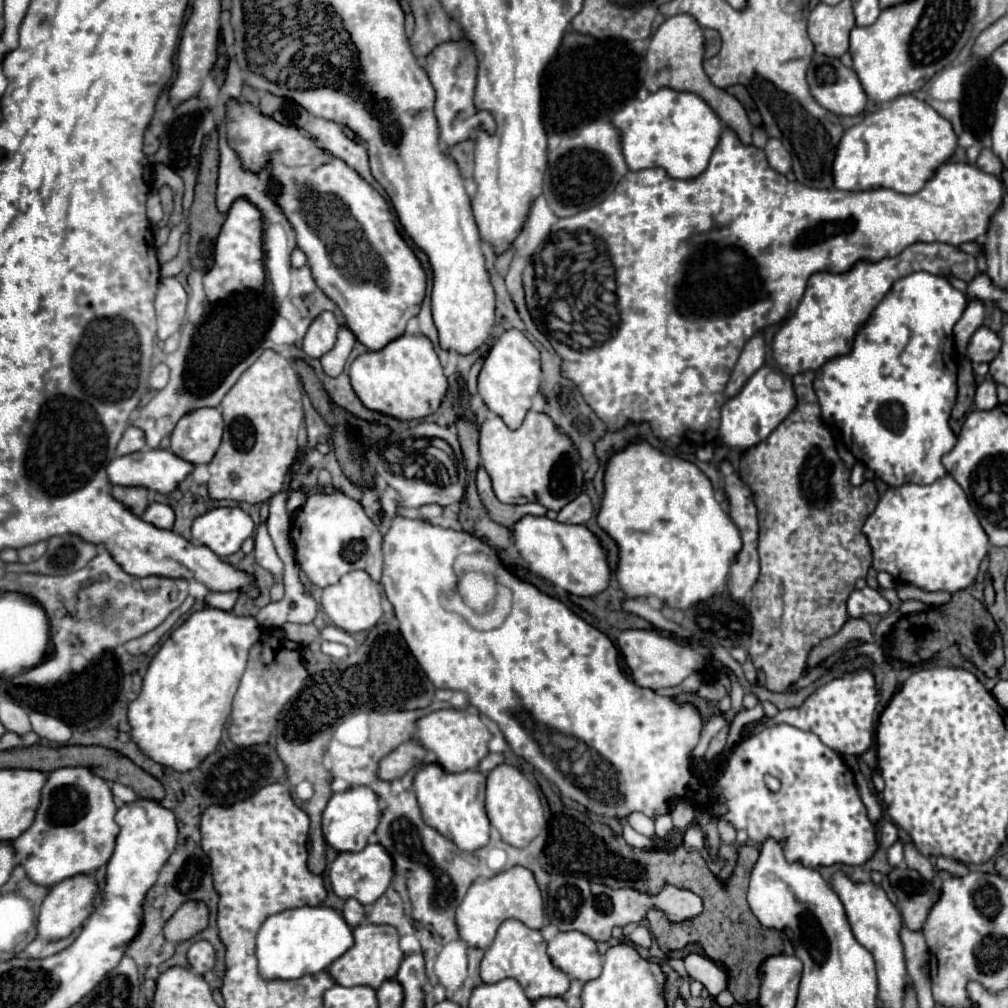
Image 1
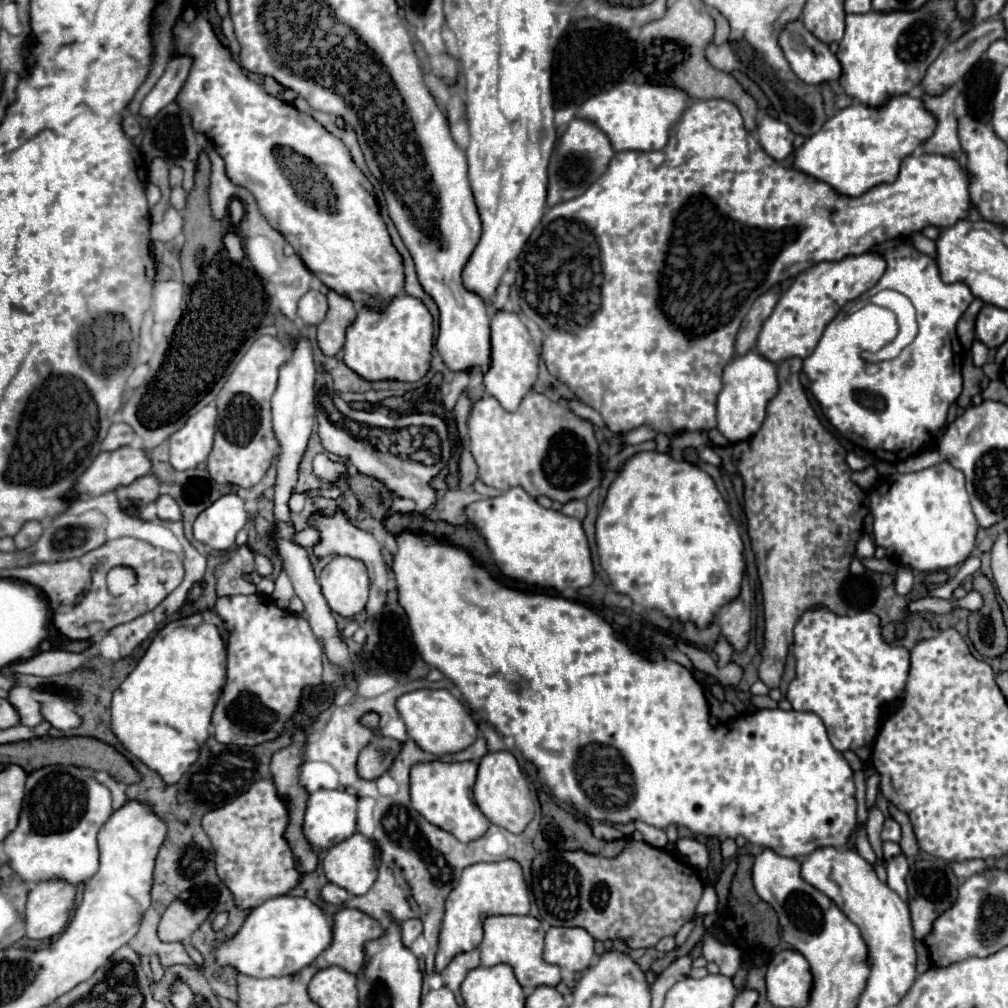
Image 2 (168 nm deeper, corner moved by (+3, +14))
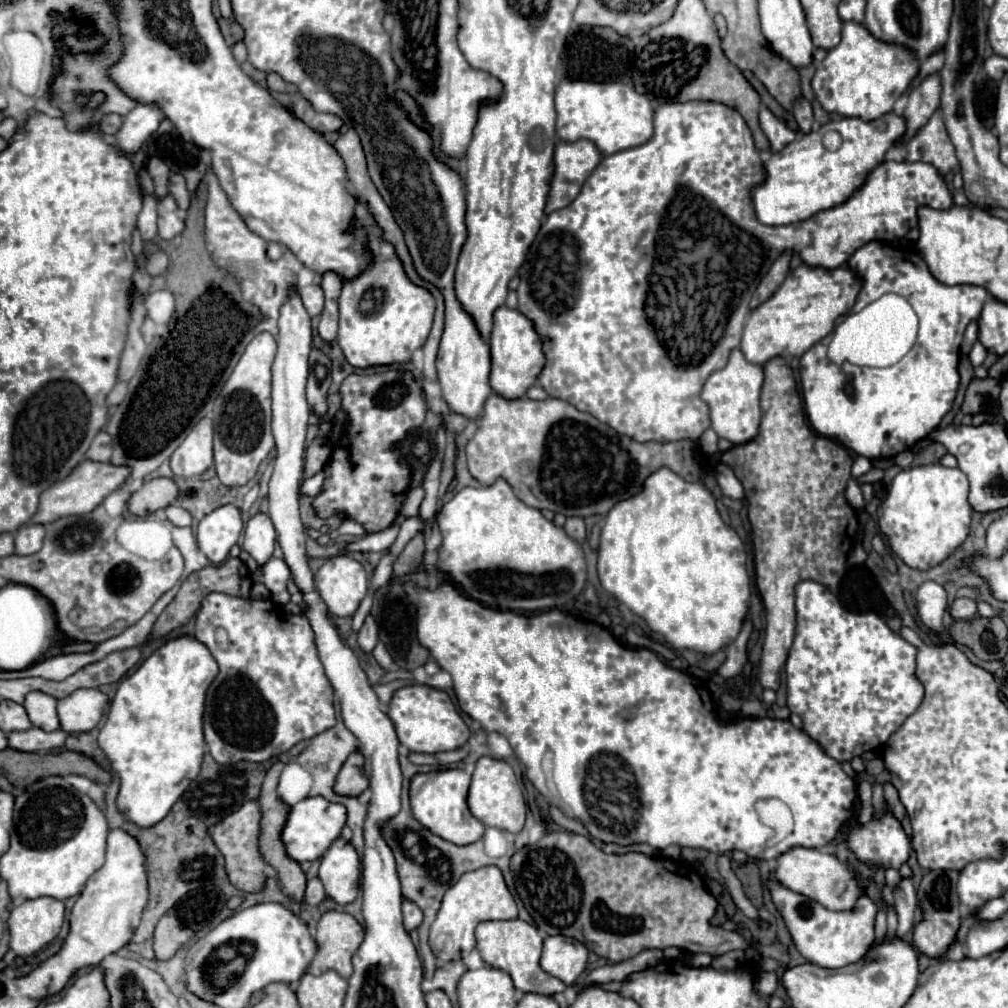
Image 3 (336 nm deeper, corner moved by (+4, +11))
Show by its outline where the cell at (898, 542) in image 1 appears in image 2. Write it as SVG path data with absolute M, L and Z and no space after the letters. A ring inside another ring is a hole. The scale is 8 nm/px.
M942 460L940 464L920 472L894 474L892 478L882 480L870 492L870 508L874 516L874 540L878 546L884 546L888 558L898 564L910 566L920 572L936 572L962 564L974 548L978 522L970 508L968 492L964 488L964 474L952 464L948 464L948 460Z

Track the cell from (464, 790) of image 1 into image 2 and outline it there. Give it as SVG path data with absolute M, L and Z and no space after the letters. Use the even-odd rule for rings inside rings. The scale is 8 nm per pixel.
M426 762L416 764L410 770L410 798L416 812L420 812L430 824L452 832L460 842L472 842L480 838L490 822L488 818L476 808L472 798L472 786L476 782L478 766L474 762Z

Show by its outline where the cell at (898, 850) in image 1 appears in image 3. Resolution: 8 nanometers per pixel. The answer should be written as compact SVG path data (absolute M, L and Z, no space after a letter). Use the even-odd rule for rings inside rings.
M901 877L901 881L893 887L893 897L895 897L897 915L899 915L897 937L909 937L915 923L915 911L917 911L917 897L915 897L913 881L909 877Z

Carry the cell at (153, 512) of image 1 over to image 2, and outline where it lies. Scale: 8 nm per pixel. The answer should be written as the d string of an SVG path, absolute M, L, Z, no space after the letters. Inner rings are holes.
M160 496L156 500L156 506L158 506L158 518L160 520L182 520L180 506L176 504L176 500L172 496Z

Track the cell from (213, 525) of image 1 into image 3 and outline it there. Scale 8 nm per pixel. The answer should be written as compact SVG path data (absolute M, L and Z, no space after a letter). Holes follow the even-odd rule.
M223 505L199 521L197 543L199 549L213 563L223 563L229 555L229 549L237 543L243 531L243 521L239 507Z

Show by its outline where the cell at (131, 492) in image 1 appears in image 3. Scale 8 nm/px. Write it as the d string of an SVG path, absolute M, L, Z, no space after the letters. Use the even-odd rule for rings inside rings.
M167 477L151 479L151 481L143 483L143 487L137 489L129 497L127 507L133 515L147 517L149 513L153 513L157 509L163 509L163 507L171 505L175 501L177 493L179 493L179 487L173 479L167 479Z

